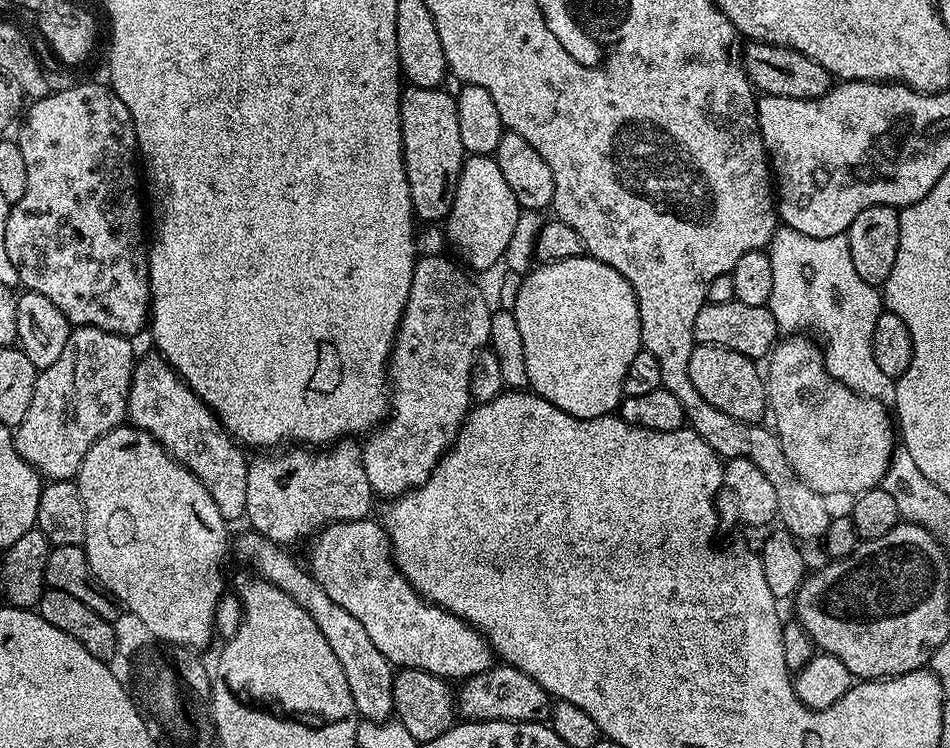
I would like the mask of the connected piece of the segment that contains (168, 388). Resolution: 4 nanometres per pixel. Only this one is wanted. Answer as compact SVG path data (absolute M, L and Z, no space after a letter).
M159 354L141 355L132 369L132 381L128 391L128 415L131 427L142 428L160 443L165 450L186 470L190 470L210 490L225 522L245 519L246 482L248 481L249 457L244 457L245 449L220 425L220 420L204 405L202 398L190 390L190 386L171 368Z

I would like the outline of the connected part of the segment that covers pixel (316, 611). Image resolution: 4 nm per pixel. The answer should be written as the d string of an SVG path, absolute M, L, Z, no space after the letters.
M245 530L240 537L234 540L234 556L246 563L252 564L251 571L262 579L268 580L274 586L286 590L314 622L318 622L318 630L322 630L322 635L326 642L330 642L330 650L338 654L338 663L342 666L342 674L346 674L346 683L350 685L350 694L354 694L354 706L357 712L365 720L386 720L393 715L392 710L392 678L394 675L393 665L388 659L370 642L370 634L362 630L362 622L358 618L353 618L347 610L342 610L338 602L330 599L330 594L318 586L318 582L312 577L311 572L303 563L292 560L291 551L285 550L281 545L267 540L262 534Z

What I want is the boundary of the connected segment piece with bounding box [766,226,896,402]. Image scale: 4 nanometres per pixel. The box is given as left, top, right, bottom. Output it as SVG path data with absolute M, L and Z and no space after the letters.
M780 226L772 235L767 253L774 273L774 290L770 290L766 306L774 314L777 329L784 334L811 334L819 338L824 353L824 369L852 392L867 396L869 400L895 401L896 385L886 374L882 374L878 362L874 362L872 349L874 322L878 322L882 311L882 296L877 285L867 284L858 278L858 270L854 270L854 262L850 258L847 235L810 238L806 234L798 234L792 228Z

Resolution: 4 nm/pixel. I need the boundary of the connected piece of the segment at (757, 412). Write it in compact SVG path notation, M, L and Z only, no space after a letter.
M697 344L690 354L690 382L694 382L694 390L698 390L710 406L722 410L722 414L730 414L730 418L747 424L763 421L768 408L766 380L761 369L759 372L756 368L759 368L757 361L749 356L713 344Z

